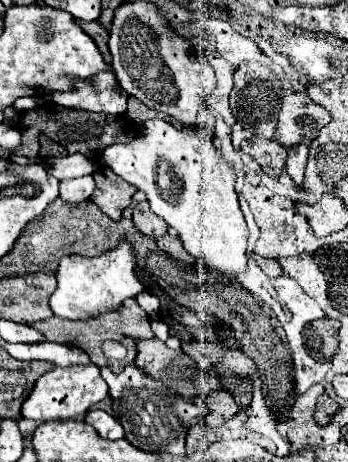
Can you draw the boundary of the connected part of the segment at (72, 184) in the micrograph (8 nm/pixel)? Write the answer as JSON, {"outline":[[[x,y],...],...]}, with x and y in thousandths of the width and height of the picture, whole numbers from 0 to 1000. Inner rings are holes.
{"outline":[[[233,381],[210,390],[181,390],[175,394],[175,433],[193,442],[227,442],[261,429],[273,411],[267,381]]]}

